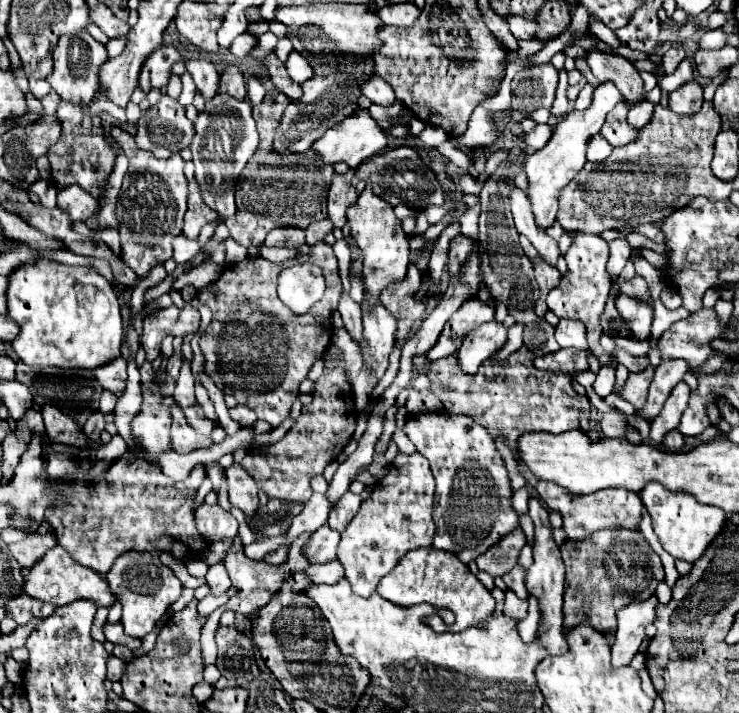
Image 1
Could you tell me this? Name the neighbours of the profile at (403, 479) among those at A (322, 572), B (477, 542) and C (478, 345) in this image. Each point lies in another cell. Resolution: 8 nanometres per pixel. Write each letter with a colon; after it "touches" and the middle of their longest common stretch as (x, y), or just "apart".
A: touches (342, 566)
B: touches (433, 494)
C: apart

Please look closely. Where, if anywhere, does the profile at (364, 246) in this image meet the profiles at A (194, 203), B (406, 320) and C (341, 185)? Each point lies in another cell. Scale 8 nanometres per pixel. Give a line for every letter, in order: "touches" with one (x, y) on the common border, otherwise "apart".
A: apart
B: touches (394, 283)
C: touches (349, 206)

